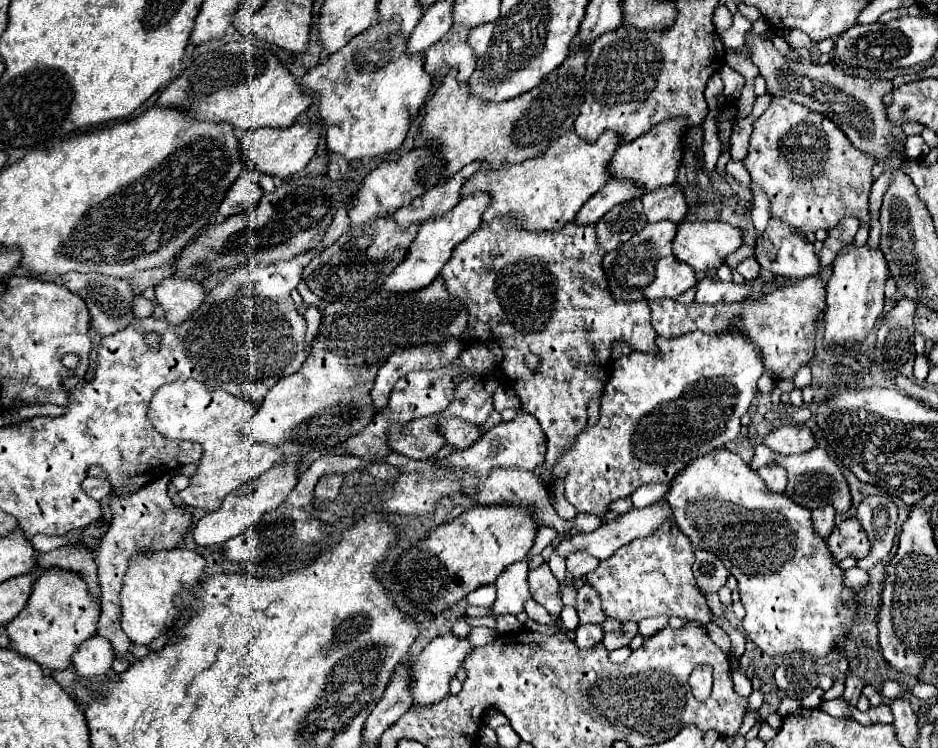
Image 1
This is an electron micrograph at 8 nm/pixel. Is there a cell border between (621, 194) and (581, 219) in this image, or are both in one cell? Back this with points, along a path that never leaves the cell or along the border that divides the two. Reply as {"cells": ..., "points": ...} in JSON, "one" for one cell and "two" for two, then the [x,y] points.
{"cells":"one","points":[[590,214]]}

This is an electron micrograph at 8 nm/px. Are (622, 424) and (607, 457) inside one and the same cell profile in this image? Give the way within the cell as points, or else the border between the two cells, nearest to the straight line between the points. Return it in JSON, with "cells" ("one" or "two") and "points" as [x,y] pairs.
{"cells":"one","points":[[611,440]]}

